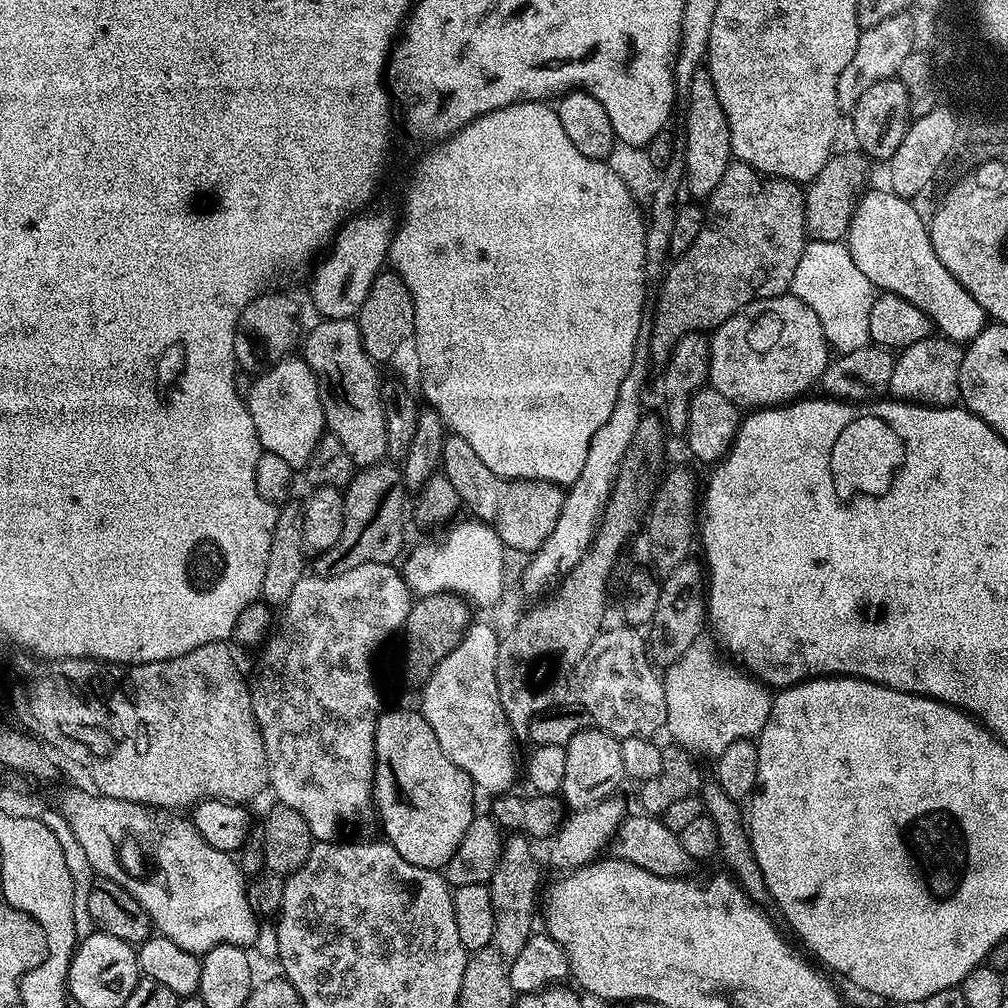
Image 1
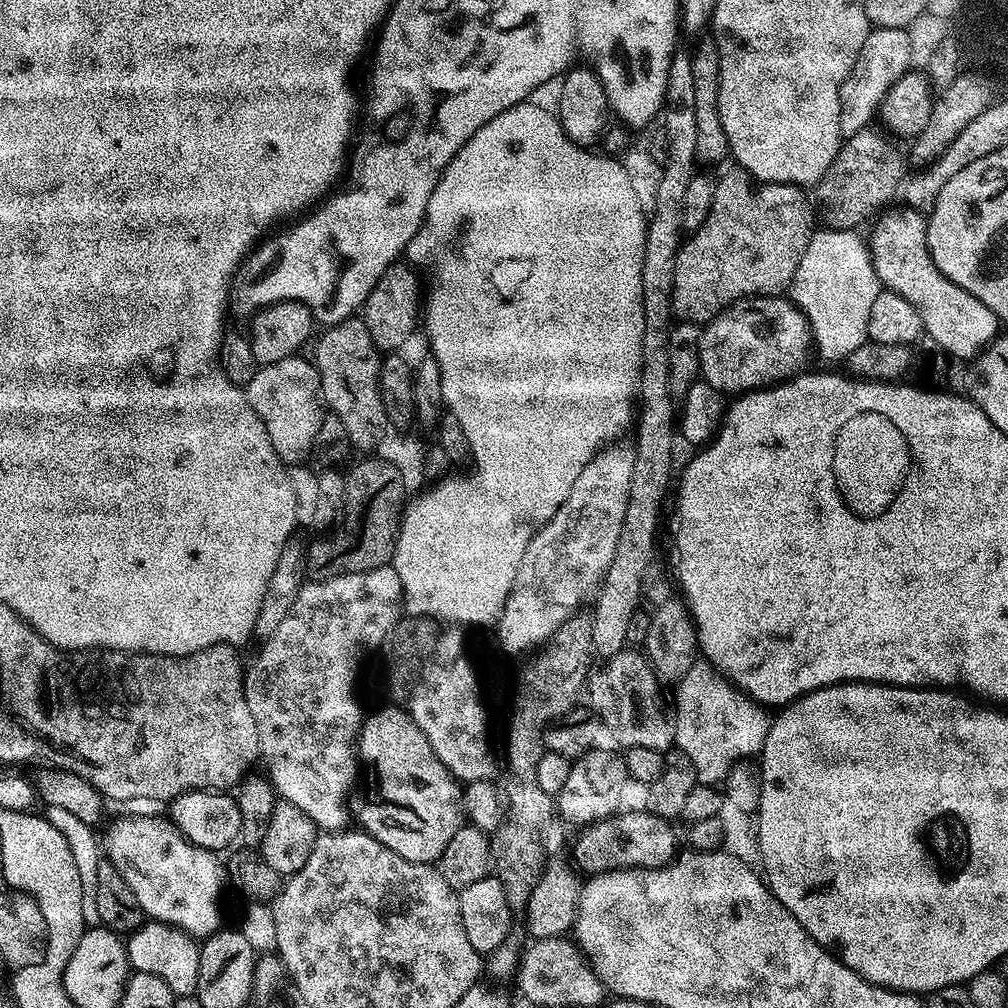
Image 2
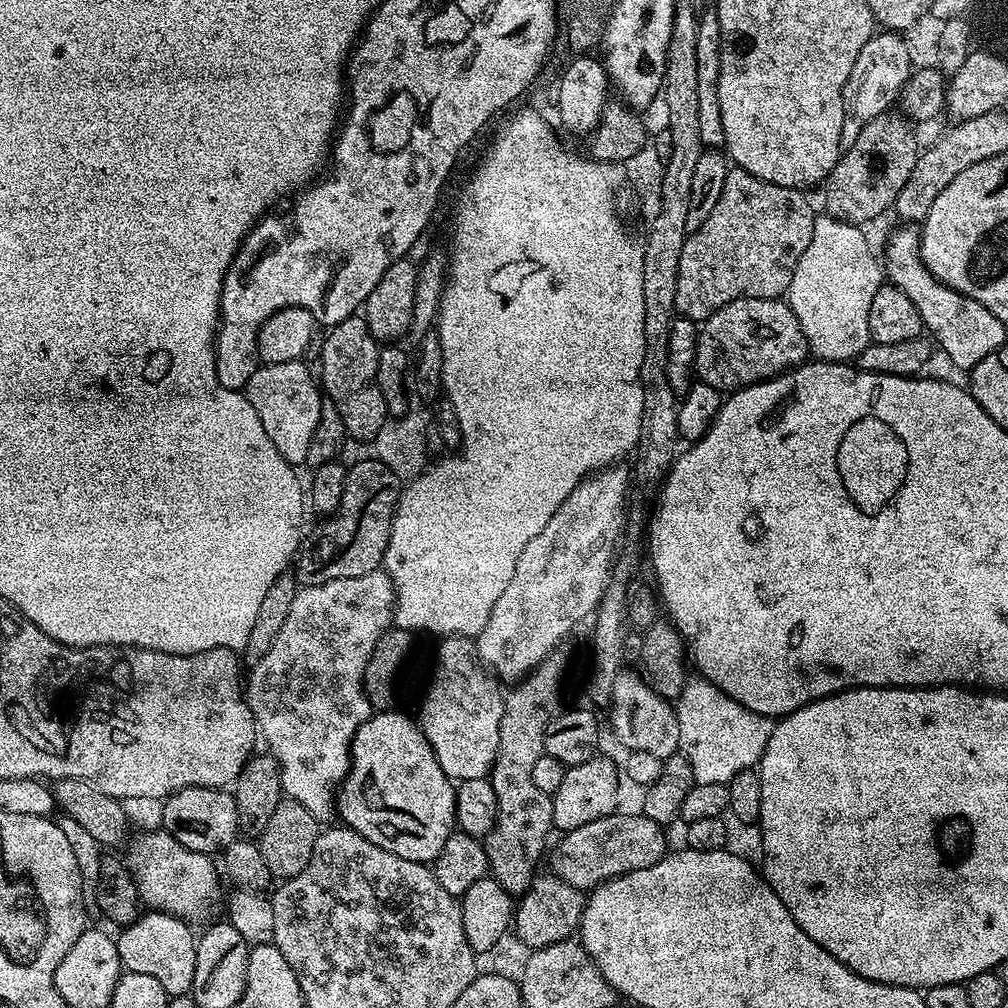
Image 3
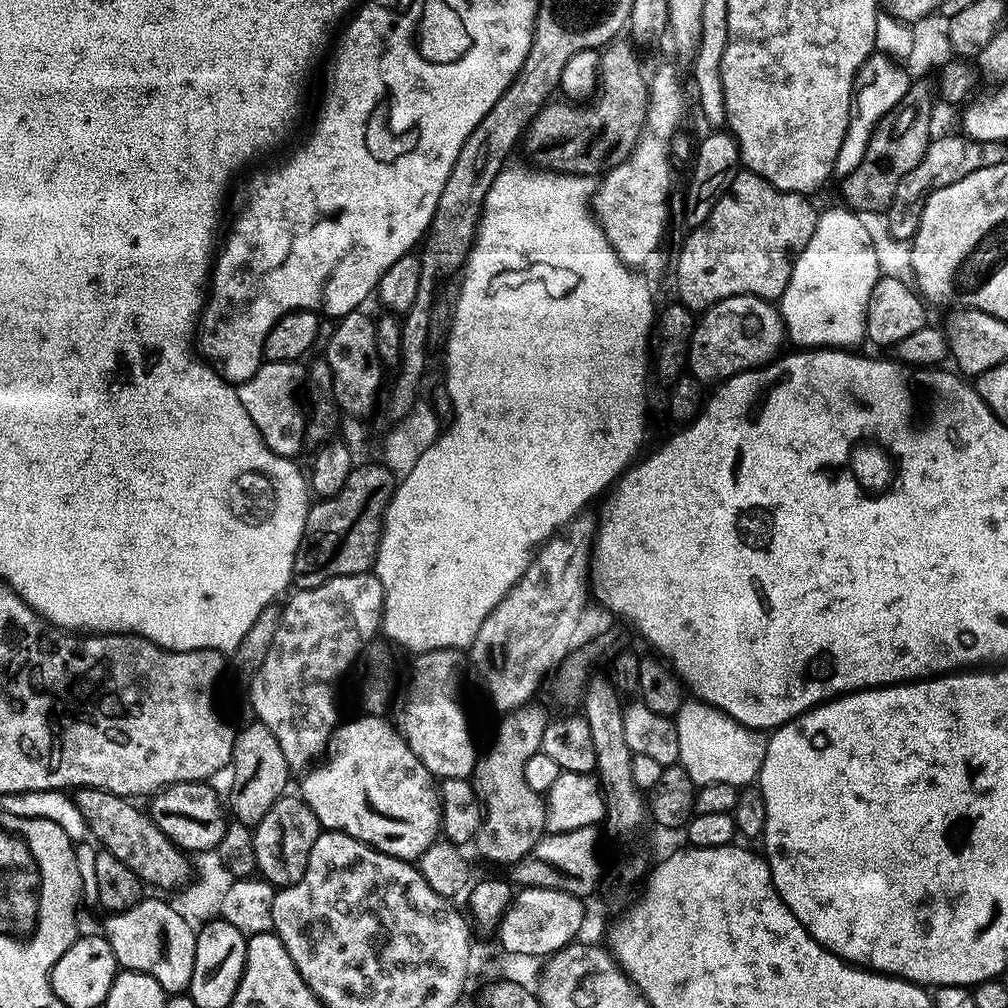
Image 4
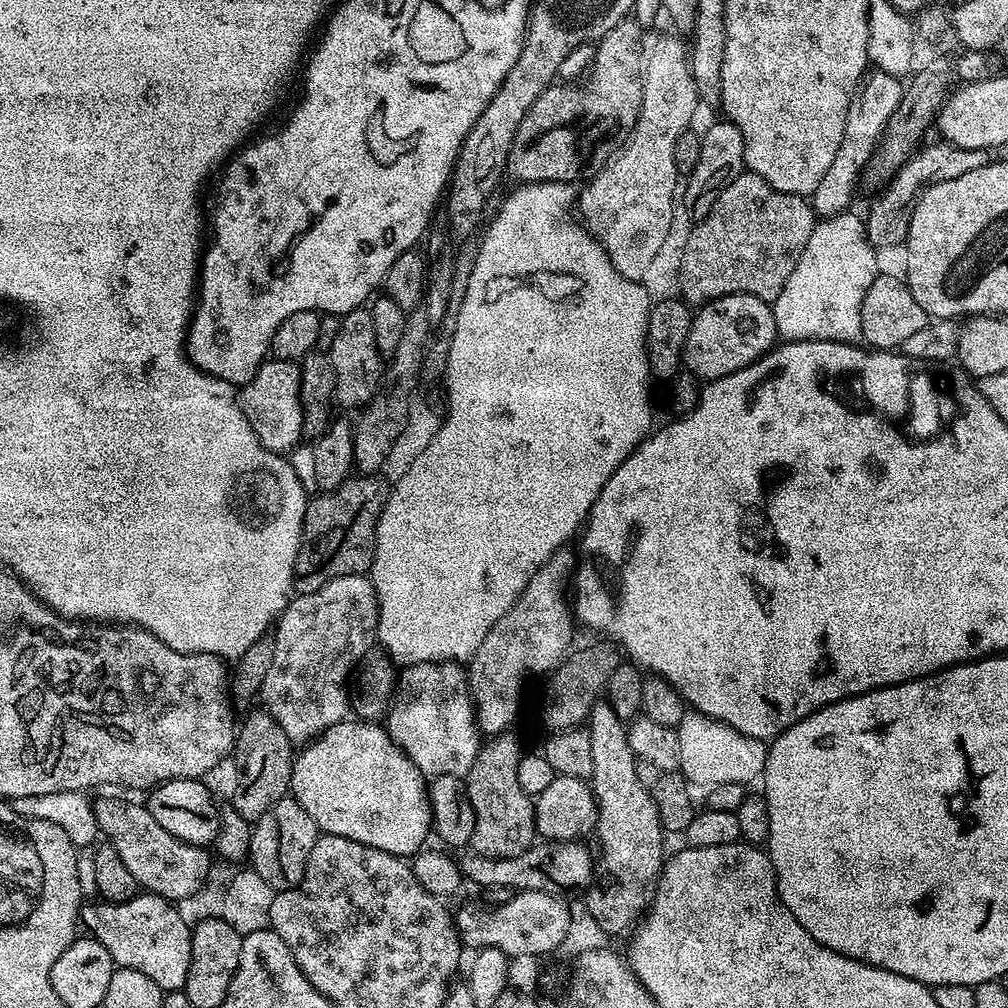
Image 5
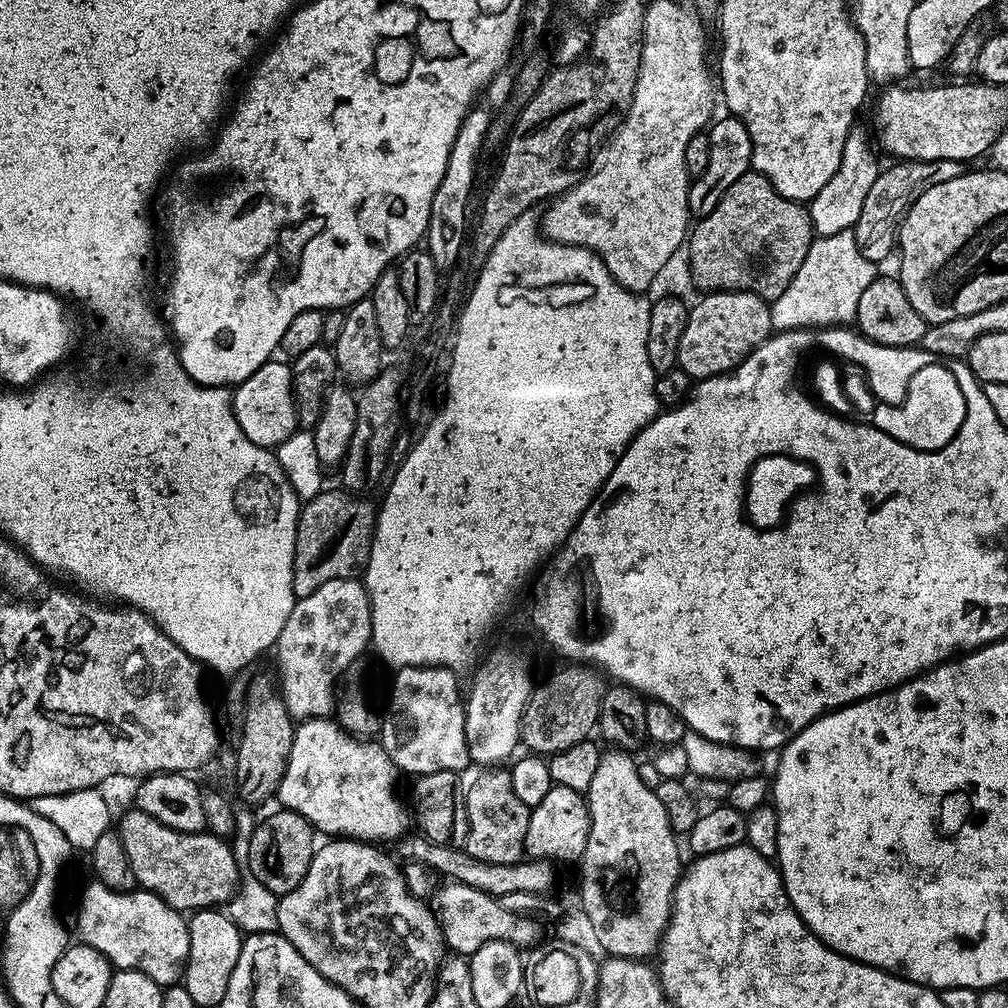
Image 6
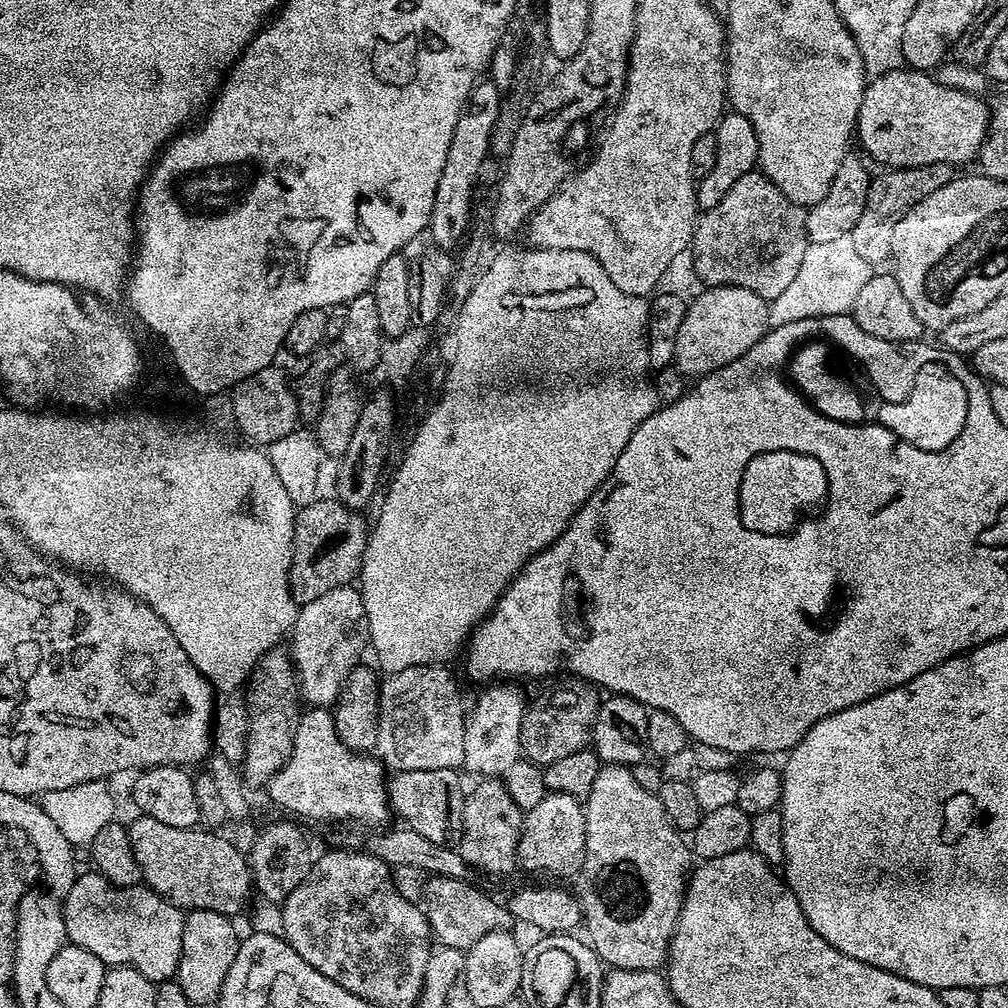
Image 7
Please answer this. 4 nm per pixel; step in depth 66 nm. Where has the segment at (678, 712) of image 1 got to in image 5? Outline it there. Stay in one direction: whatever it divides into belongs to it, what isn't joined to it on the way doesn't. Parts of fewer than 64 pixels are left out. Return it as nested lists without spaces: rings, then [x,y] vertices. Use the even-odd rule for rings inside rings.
[[[695,710],[685,714],[674,731],[678,736],[681,754],[678,768],[684,773],[689,785],[715,786],[740,783],[748,786],[751,785],[751,780],[761,779],[764,763],[768,757],[765,741],[744,736],[730,725],[722,723],[721,720],[713,720],[711,716],[703,716],[701,712]]]

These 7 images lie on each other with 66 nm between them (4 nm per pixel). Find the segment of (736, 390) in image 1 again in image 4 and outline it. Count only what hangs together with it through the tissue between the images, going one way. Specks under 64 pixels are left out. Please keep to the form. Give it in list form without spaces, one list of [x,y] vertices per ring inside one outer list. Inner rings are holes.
[[[735,296],[718,302],[712,308],[705,308],[696,321],[696,329],[692,332],[692,339],[688,341],[687,371],[697,381],[712,380],[719,382],[730,376],[737,376],[739,372],[750,372],[771,364],[781,355],[784,342],[786,343],[785,325],[777,305],[767,300],[759,300],[757,296]]]

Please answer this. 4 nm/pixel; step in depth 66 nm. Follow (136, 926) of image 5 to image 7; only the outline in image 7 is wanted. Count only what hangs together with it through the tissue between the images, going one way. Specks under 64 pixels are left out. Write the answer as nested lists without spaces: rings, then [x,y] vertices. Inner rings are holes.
[[[89,870],[85,876],[73,879],[64,898],[64,931],[73,944],[90,950],[106,966],[127,966],[138,970],[147,980],[168,982],[173,979],[180,965],[182,954],[182,930],[185,913],[175,904],[153,892],[147,886],[113,888],[105,876]]]

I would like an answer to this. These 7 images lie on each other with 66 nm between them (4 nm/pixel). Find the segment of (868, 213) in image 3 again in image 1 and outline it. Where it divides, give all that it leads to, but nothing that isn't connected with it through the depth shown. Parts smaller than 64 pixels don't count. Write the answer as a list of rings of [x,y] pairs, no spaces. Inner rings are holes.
[[[859,151],[835,153],[819,171],[812,181],[809,181],[805,189],[804,196],[804,225],[807,235],[813,241],[841,241],[848,233],[849,222],[852,221],[853,210],[858,203],[860,191],[865,187],[863,186],[868,172],[869,161],[867,157]]]

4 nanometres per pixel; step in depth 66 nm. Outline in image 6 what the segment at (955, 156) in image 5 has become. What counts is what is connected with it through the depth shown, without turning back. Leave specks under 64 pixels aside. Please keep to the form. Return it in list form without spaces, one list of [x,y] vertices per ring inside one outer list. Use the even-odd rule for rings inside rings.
[[[900,160],[892,162],[892,164],[881,171],[880,176],[874,182],[874,186],[870,186],[870,194],[866,194],[866,202],[862,202],[862,214],[858,218],[855,226],[855,235],[857,244],[860,247],[862,254],[868,259],[879,261],[879,256],[887,250],[888,247],[893,247],[894,241],[898,236],[900,222],[904,215],[910,210],[910,206],[917,198],[926,190],[930,190],[930,186],[938,186],[942,182],[950,182],[950,178],[958,178],[964,171],[965,165],[958,160]]]

